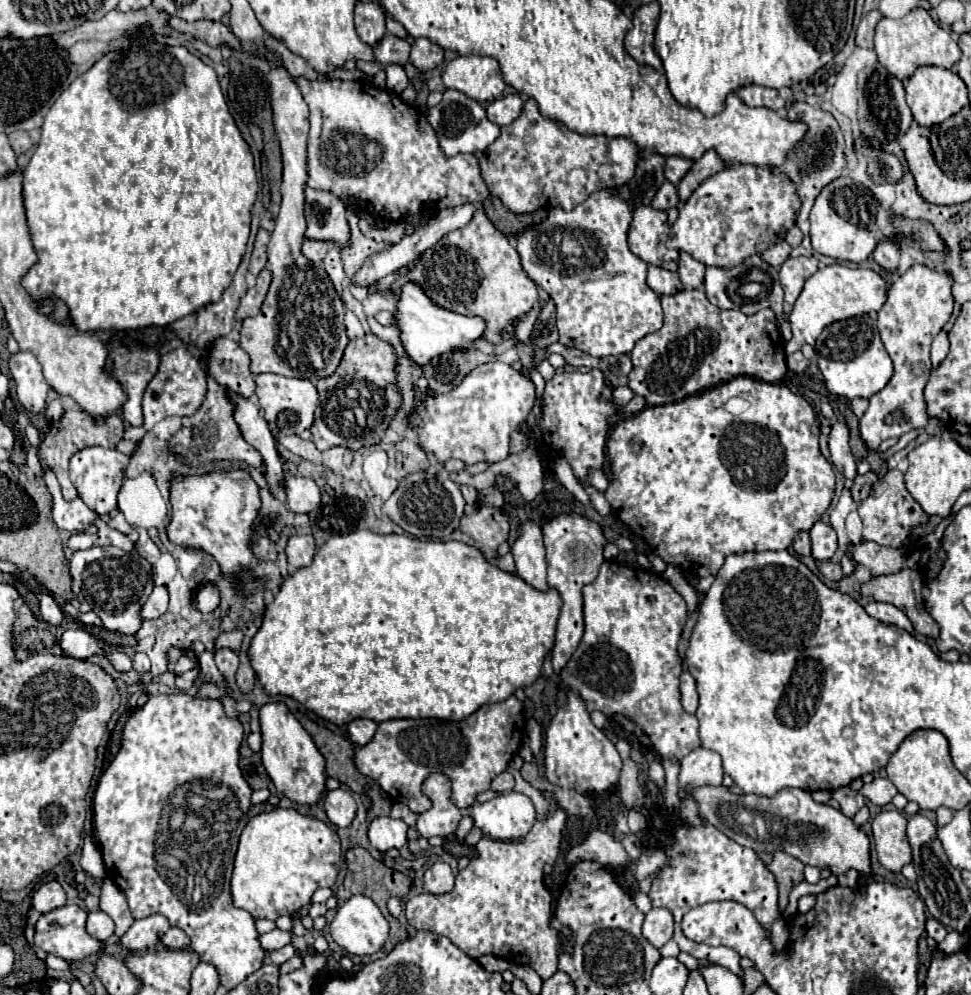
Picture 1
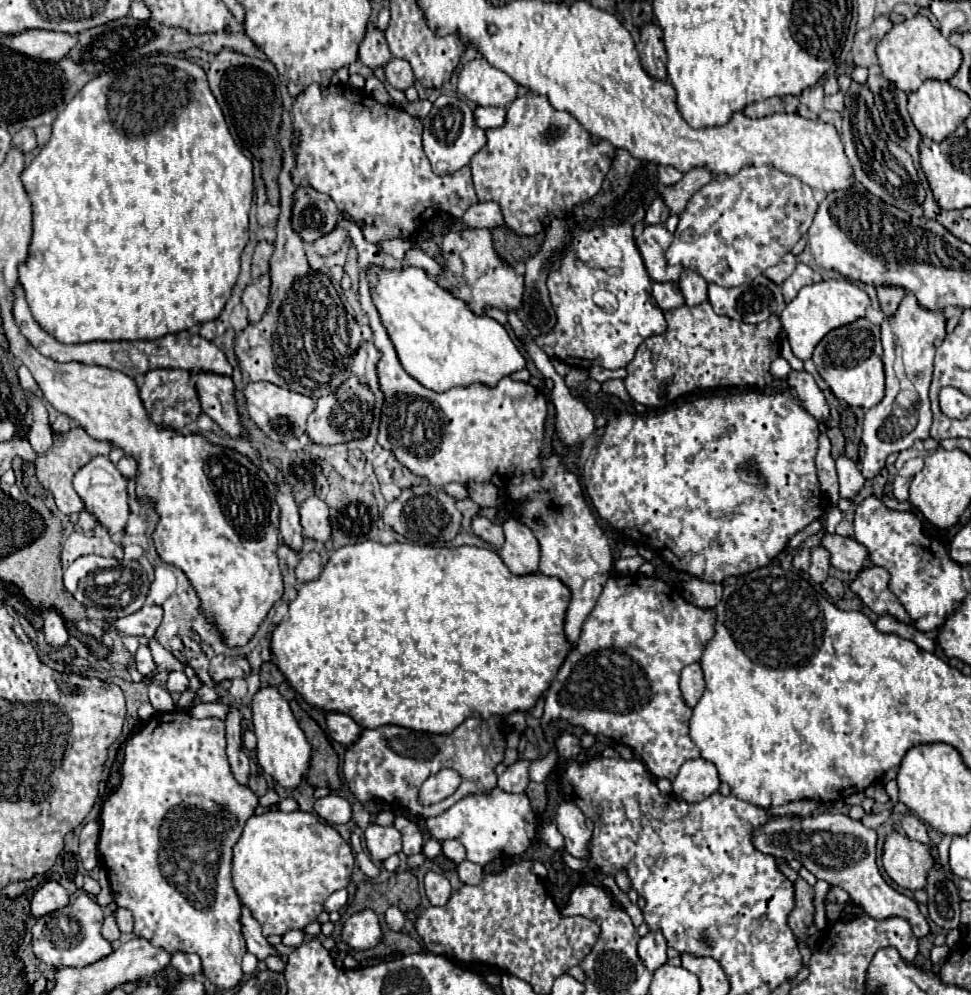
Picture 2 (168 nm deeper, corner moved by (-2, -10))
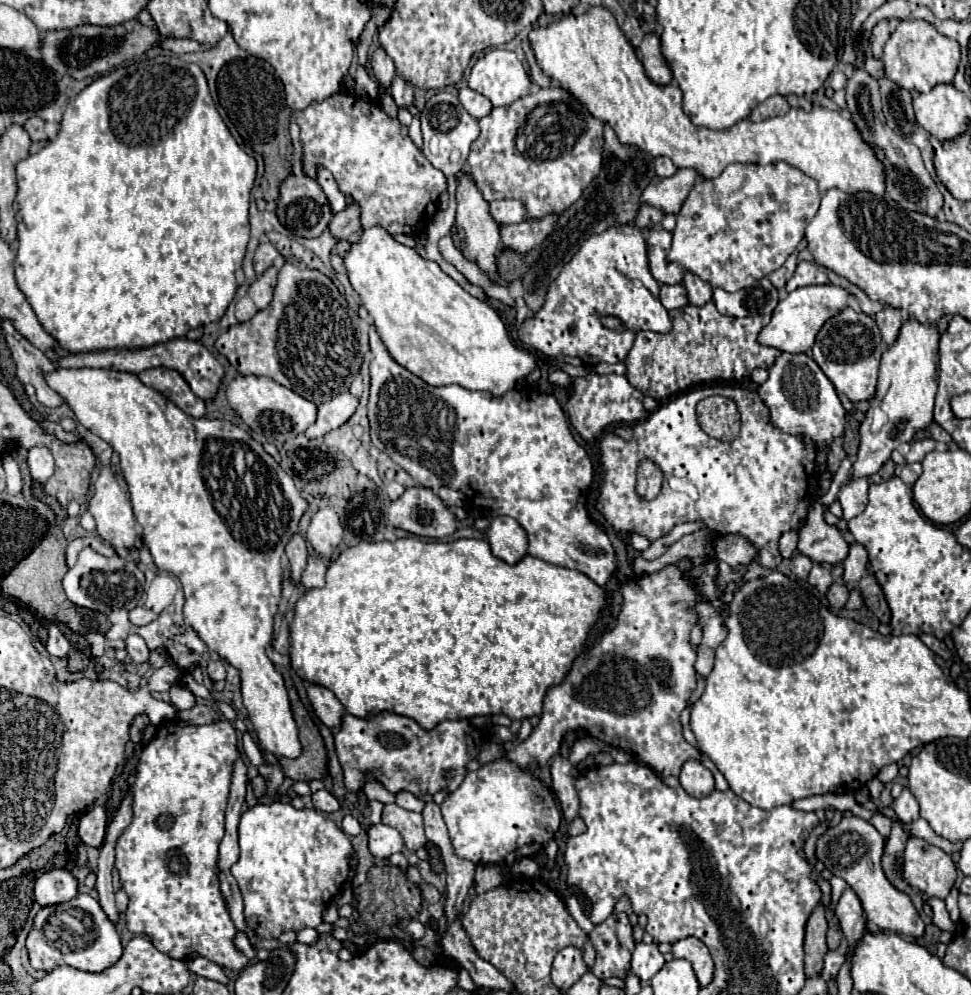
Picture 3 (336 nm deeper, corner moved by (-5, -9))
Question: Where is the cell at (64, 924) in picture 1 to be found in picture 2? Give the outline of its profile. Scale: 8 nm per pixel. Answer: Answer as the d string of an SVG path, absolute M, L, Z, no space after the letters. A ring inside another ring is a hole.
M81 894L75 902L71 902L63 910L57 910L37 920L37 924L31 930L33 932L33 954L41 962L55 966L55 968L89 966L113 952L111 944L99 934L101 924L103 924L103 912L99 904L91 900L87 894Z

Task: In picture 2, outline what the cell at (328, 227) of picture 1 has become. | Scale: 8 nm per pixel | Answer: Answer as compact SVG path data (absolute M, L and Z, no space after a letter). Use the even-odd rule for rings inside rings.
M299 186L295 192L293 206L293 228L301 234L303 242L315 242L317 238L329 234L337 228L341 220L341 212L327 198L327 194L319 194L317 190Z

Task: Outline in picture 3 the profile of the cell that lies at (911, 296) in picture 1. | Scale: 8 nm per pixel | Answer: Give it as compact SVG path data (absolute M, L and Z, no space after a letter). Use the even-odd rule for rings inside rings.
M914 319L904 321L898 341L884 351L880 361L880 375L876 385L876 395L870 399L870 409L860 425L860 449L852 465L852 479L868 477L880 471L880 467L890 459L892 451L906 441L912 441L914 433L932 423L934 395L938 387L938 329L934 325L922 325ZM874 409L882 409L888 421L880 431L872 431Z

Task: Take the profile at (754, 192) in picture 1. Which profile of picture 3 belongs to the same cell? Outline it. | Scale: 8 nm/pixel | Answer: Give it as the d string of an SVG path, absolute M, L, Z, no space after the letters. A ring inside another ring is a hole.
M776 161L770 165L732 163L714 179L696 181L692 191L688 193L678 213L676 229L672 231L674 239L668 261L682 265L702 281L728 293L752 287L756 281L784 265L788 255L802 241L804 229L816 215L818 205L820 191L816 187L816 181L784 161Z

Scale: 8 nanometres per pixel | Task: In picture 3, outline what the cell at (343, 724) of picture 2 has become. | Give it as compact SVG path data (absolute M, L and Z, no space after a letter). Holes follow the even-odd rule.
M310 683L308 689L308 701L312 703L312 709L316 713L316 717L330 729L336 729L342 721L342 713L344 713L344 707L342 703L336 699L336 695L322 687L322 685L316 685L316 683Z

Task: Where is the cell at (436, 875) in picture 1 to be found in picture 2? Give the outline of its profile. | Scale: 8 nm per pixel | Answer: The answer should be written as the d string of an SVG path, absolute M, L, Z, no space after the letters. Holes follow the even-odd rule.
M433 870L425 874L423 882L425 882L425 894L429 902L433 906L445 906L447 900L451 898L451 882L443 874L433 872Z

